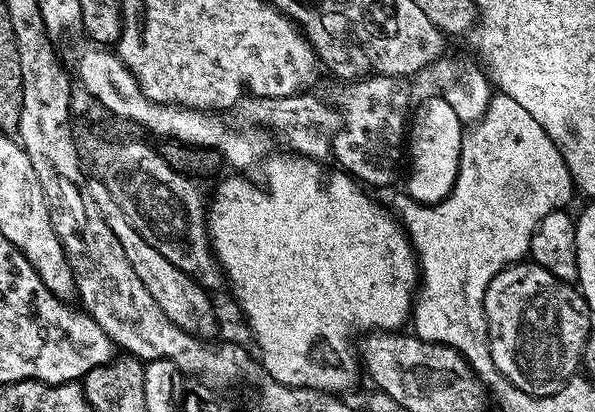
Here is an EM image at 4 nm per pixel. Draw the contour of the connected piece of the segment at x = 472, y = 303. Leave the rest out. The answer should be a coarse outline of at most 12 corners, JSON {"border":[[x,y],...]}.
{"border":[[494,94],[437,204],[395,207],[417,339],[489,360],[491,278],[575,185],[547,130]]}

